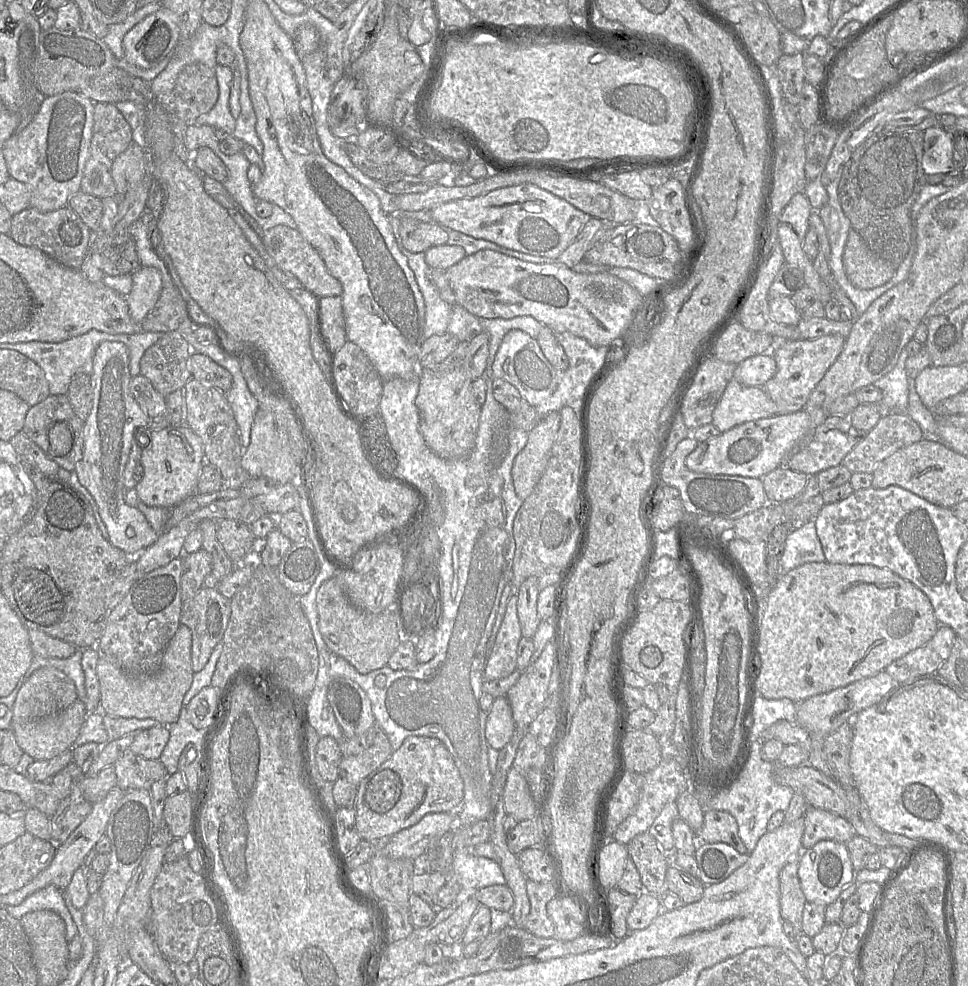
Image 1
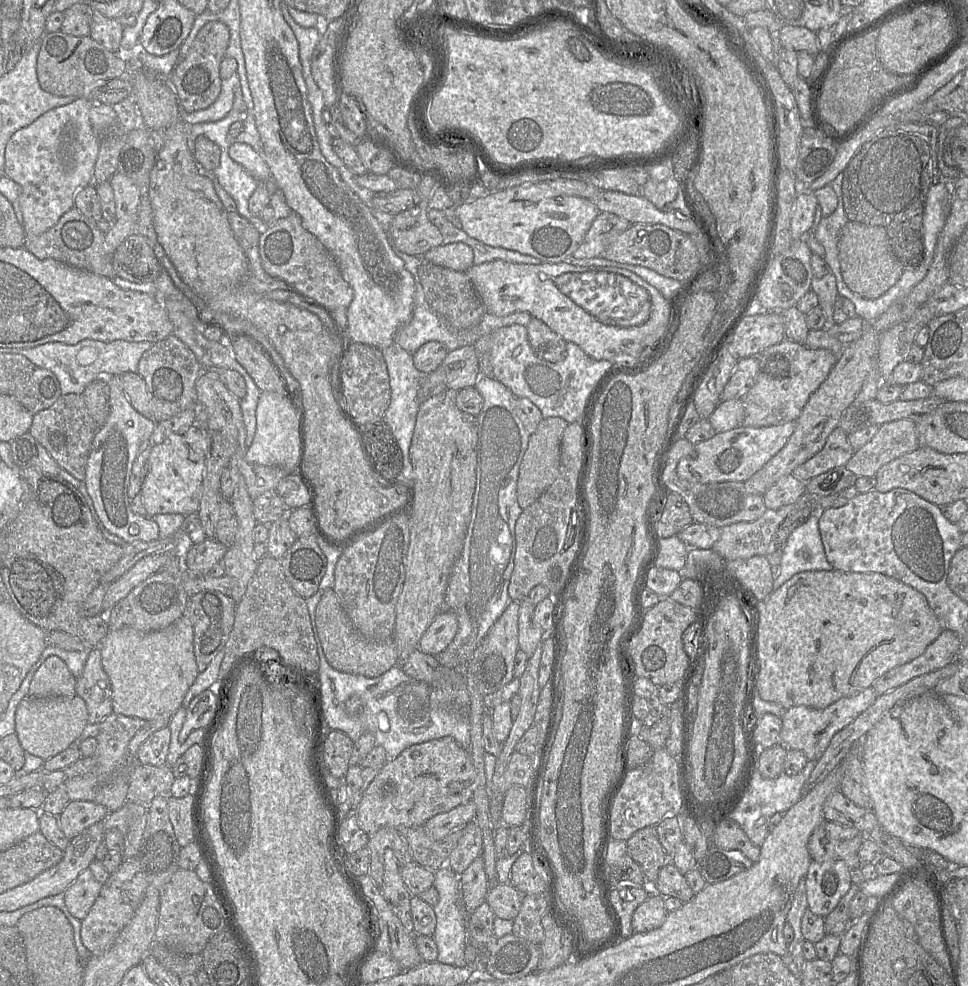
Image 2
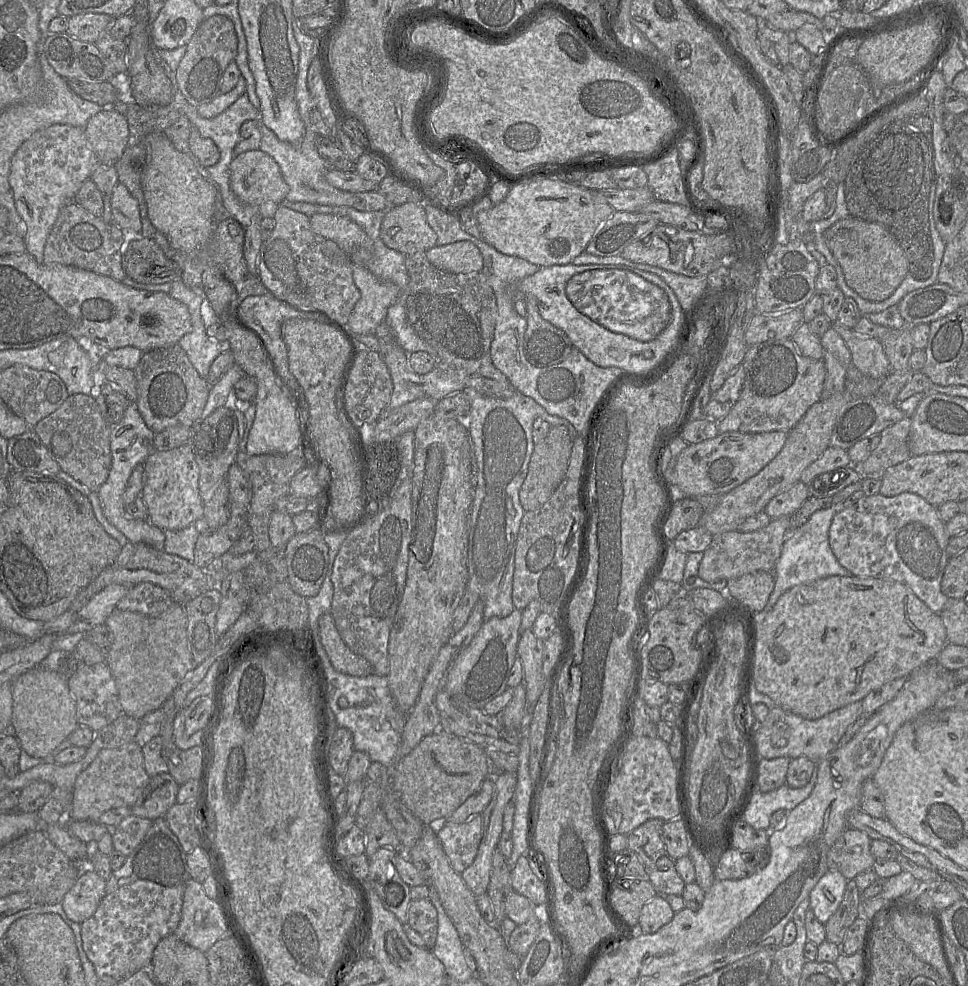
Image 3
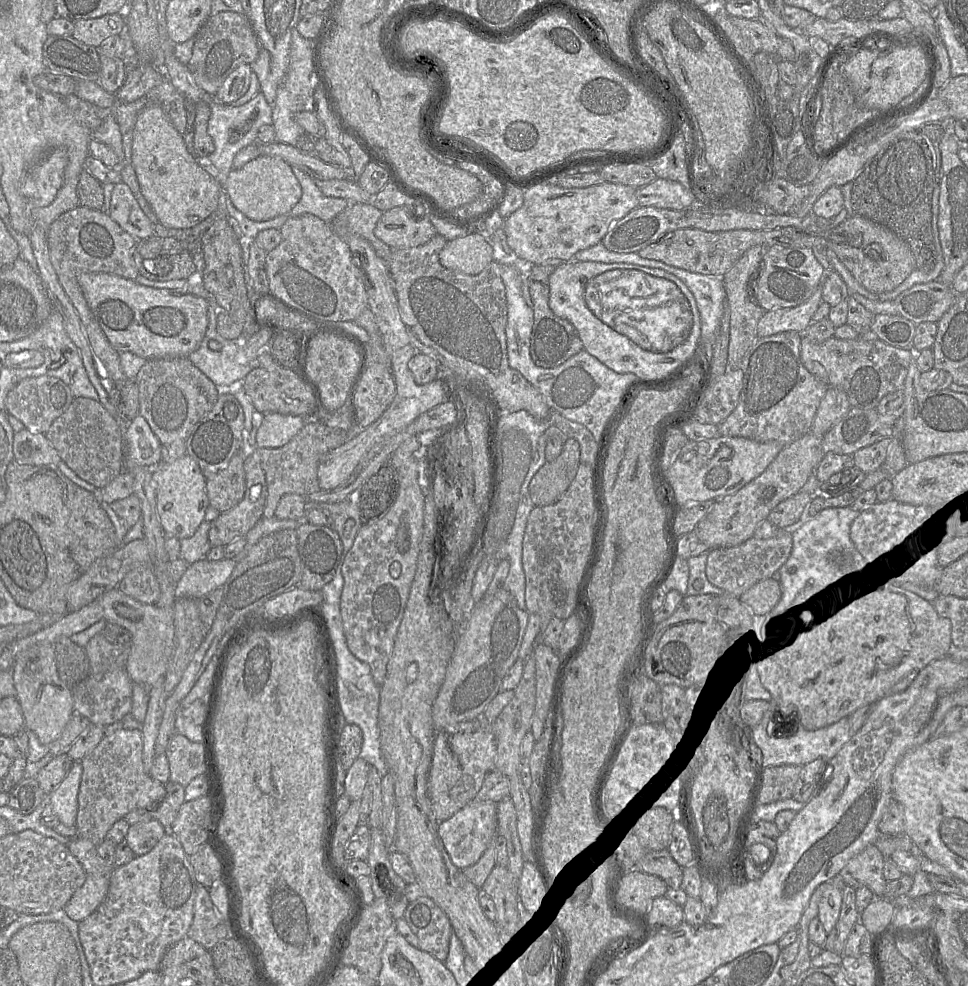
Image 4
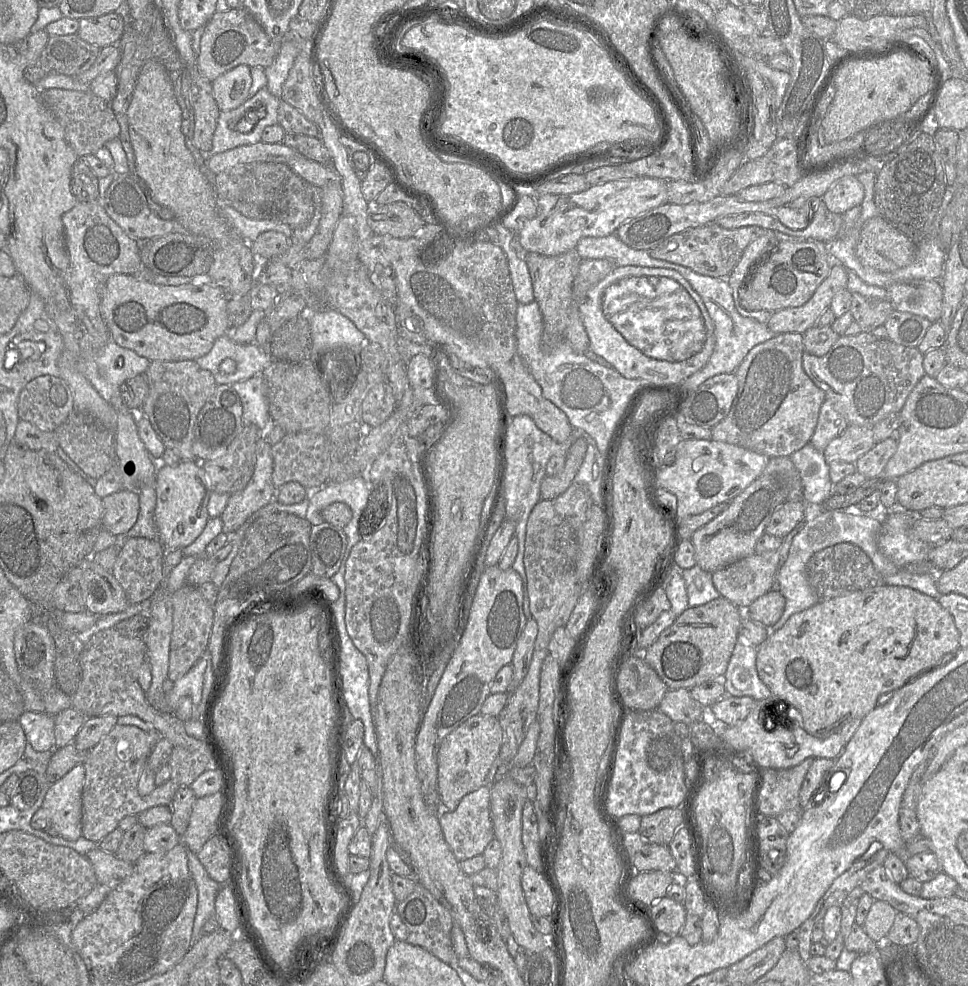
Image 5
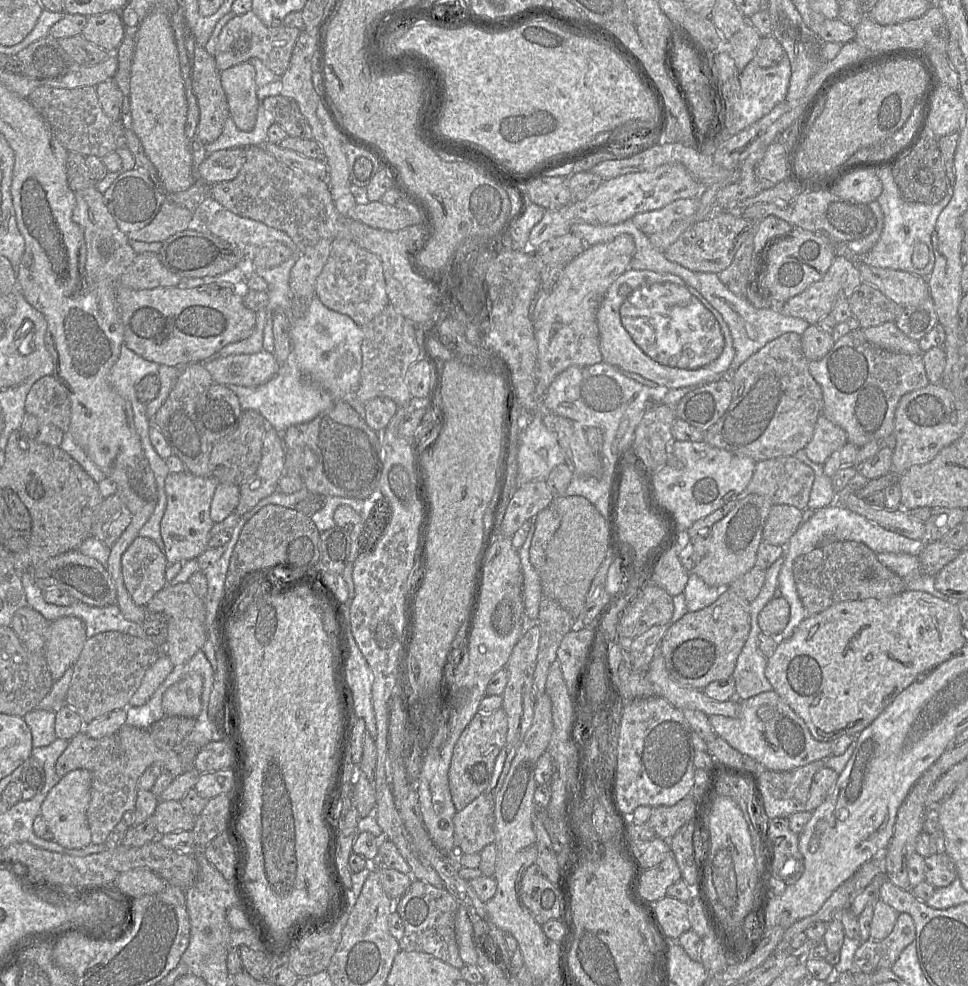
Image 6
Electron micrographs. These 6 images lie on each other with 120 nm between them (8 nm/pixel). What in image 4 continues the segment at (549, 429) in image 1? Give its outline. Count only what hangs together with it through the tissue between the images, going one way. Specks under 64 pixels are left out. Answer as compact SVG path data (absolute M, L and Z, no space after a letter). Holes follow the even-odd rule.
M568 438L560 455L554 461L546 462L529 483L529 495L535 507L556 503L575 478L579 465L579 443Z

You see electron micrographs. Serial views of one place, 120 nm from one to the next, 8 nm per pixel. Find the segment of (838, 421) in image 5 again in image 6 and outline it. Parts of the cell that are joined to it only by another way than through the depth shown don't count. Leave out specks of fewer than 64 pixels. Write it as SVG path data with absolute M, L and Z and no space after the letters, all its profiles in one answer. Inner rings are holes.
M821 414L805 452L812 462L824 465L831 454L847 442L846 432Z

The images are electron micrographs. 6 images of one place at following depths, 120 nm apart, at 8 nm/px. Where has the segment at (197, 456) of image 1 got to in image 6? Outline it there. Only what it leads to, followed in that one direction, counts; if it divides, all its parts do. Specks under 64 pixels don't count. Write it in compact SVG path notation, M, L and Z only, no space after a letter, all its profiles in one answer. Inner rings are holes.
M186 470L169 473L165 479L166 508L160 524L164 554L168 564L197 559L207 549L213 522L210 505L218 482L213 477L198 477Z

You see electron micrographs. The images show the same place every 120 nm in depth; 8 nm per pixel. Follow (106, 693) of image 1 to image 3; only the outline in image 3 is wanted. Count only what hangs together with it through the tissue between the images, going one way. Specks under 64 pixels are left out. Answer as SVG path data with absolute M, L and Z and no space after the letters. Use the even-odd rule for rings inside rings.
M174 603L157 617L115 608L106 619L111 645L106 652L122 712L137 720L159 709L193 668L184 605Z

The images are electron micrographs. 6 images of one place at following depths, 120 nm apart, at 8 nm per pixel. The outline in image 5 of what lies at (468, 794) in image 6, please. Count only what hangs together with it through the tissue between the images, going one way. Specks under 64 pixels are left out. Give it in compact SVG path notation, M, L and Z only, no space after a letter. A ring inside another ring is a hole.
M475 715L445 737L440 745L437 754L438 762L438 789L441 803L441 813L453 812L456 810L461 799L482 786L486 785L486 778L491 766L498 758L502 746L503 732L499 720L494 716Z

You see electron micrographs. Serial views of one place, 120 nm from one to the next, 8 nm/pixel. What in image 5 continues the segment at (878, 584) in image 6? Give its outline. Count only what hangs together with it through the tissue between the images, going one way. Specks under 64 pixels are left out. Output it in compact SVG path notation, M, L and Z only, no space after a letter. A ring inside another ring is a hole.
M848 542L826 547L816 553L807 565L807 581L820 601L885 584L885 578L869 556L860 547Z

